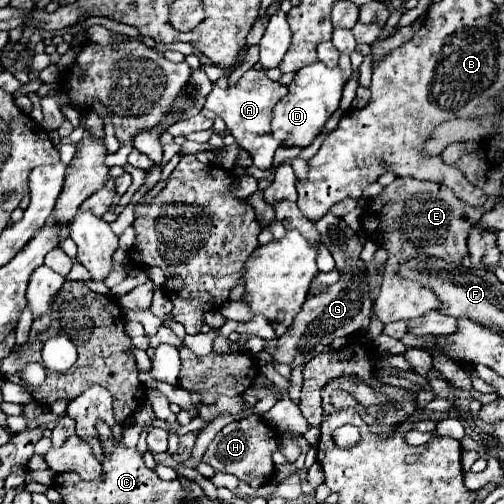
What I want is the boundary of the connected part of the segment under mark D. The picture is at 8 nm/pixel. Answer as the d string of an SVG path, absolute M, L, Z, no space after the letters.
M314 62L298 70L288 86L288 96L274 110L272 136L282 144L290 142L292 146L306 148L320 134L320 128L326 124L326 120L338 110L344 82L344 70L340 66L328 68L324 62Z

